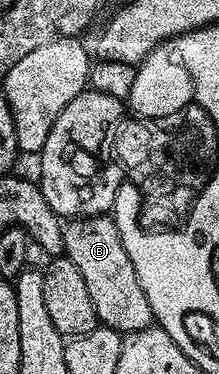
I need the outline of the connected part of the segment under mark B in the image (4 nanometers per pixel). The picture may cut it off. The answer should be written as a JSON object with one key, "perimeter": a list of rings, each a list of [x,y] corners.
{"perimeter":[[[111,216],[81,217],[72,219],[63,226],[63,256],[69,257],[82,271],[82,280],[86,282],[86,291],[90,291],[90,299],[94,303],[97,318],[107,328],[115,329],[121,335],[137,333],[139,329],[147,329],[153,324],[152,308],[146,299],[146,291],[142,291],[142,283],[138,283],[138,275],[134,271],[134,263],[130,263],[130,255],[126,255],[126,247],[122,247],[122,235],[118,235],[118,227]]]}

